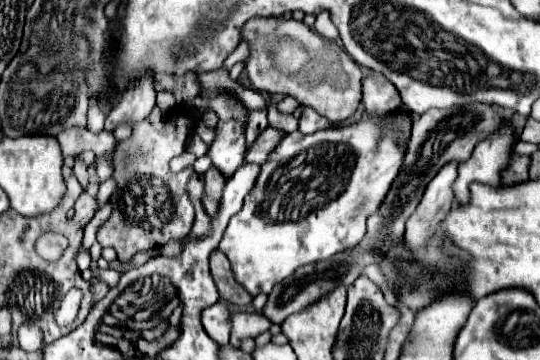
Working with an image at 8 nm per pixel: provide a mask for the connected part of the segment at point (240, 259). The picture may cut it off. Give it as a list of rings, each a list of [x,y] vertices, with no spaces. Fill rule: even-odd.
[[[362,119],[348,127],[320,129],[312,135],[302,135],[294,131],[284,137],[278,149],[262,165],[262,173],[258,175],[254,189],[246,197],[244,207],[230,219],[220,241],[220,249],[230,259],[236,281],[248,293],[270,293],[272,287],[278,281],[286,279],[294,269],[320,259],[328,259],[334,253],[358,245],[358,241],[366,233],[366,219],[384,201],[394,177],[398,175],[398,169],[402,167],[406,147],[396,145],[394,133],[396,129],[384,129],[384,119]],[[276,169],[280,169],[282,173],[278,179],[278,187]]]

